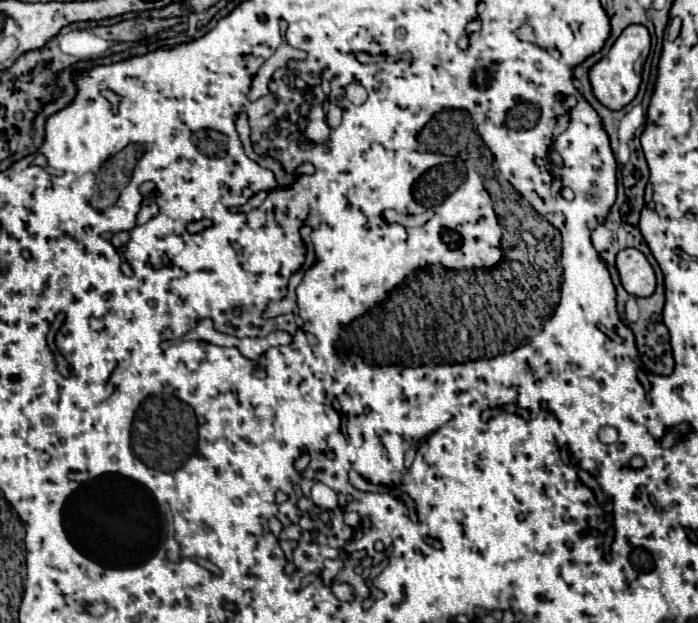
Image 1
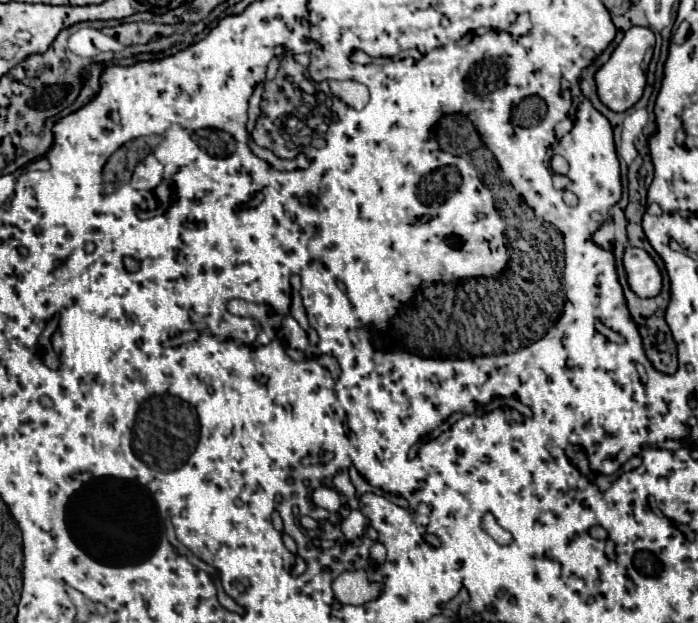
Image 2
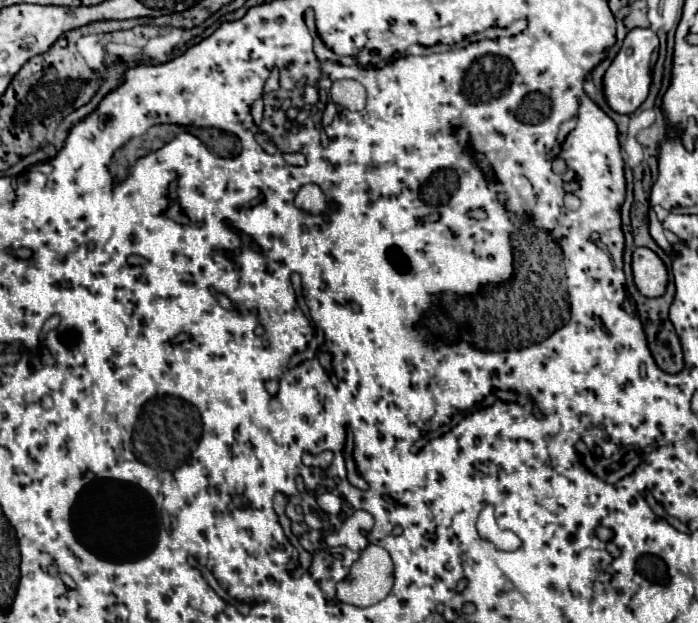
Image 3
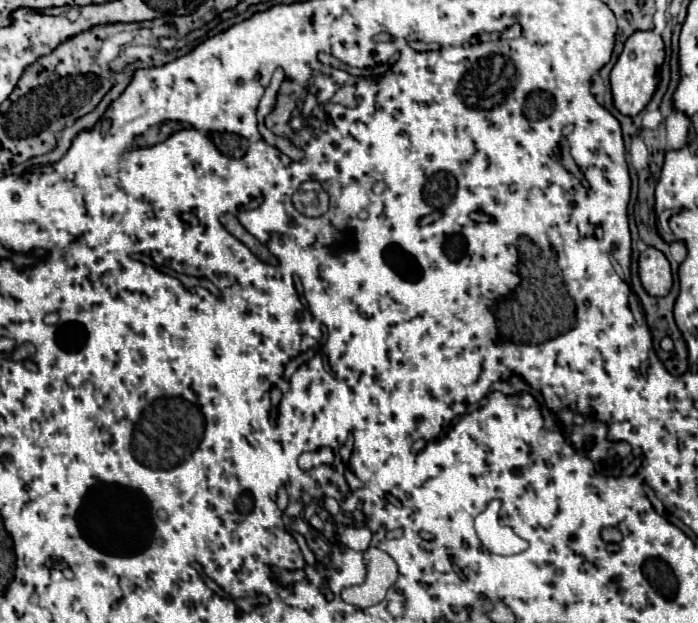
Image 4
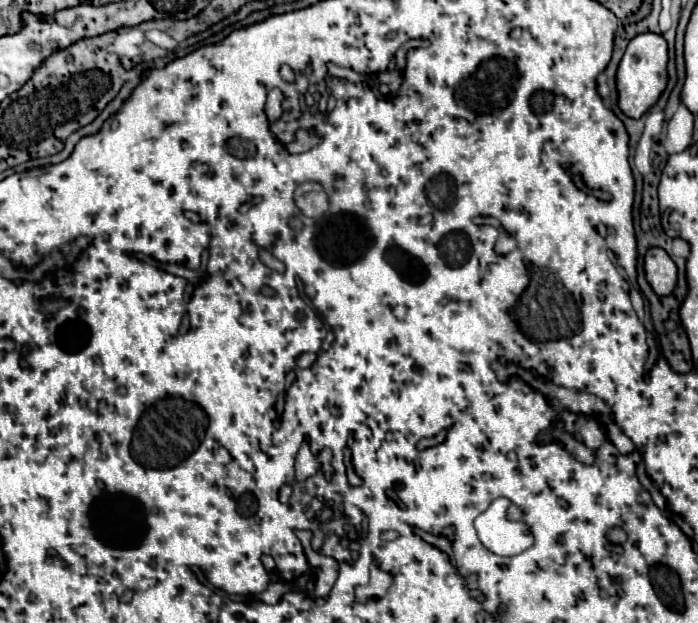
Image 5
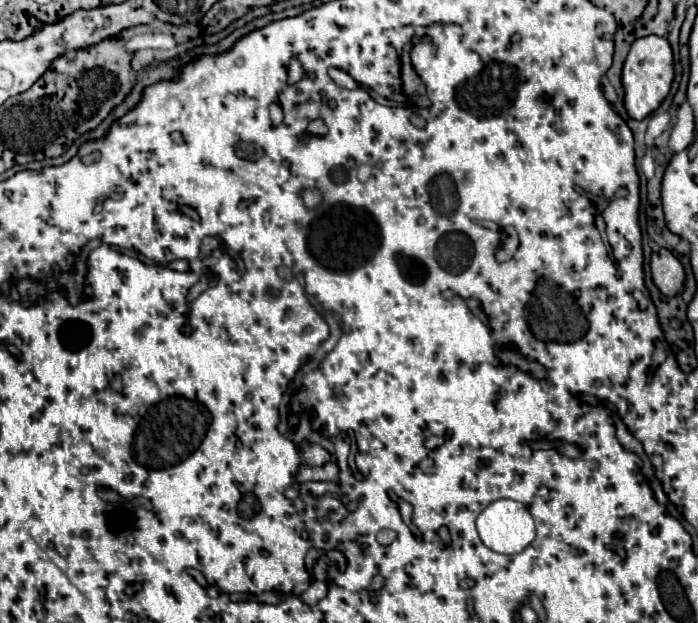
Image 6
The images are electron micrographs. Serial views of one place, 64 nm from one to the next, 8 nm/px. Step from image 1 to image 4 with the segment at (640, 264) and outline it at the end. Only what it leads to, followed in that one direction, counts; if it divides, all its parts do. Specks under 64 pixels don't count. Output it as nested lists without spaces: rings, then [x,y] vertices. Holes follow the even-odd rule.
[[[646,248],[640,254],[640,280],[650,296],[666,296],[672,288],[672,268],[666,256],[656,248]]]

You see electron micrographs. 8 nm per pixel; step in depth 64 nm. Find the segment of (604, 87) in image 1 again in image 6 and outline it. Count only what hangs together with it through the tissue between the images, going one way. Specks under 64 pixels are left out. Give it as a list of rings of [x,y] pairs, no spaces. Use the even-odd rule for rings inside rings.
[[[644,36],[636,40],[628,52],[622,72],[622,84],[626,90],[624,106],[630,118],[644,120],[648,114],[652,114],[668,96],[672,80],[674,80],[674,54],[668,40],[662,36]]]

